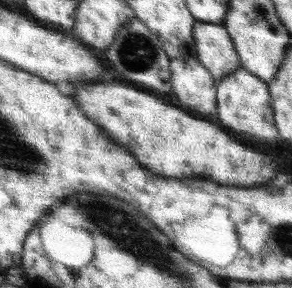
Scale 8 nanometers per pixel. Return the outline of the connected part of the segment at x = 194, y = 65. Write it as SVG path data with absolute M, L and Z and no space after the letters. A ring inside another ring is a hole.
M196 56L178 57L172 60L172 95L178 98L180 108L186 108L196 115L212 116L216 112L216 84L213 74L197 59Z

